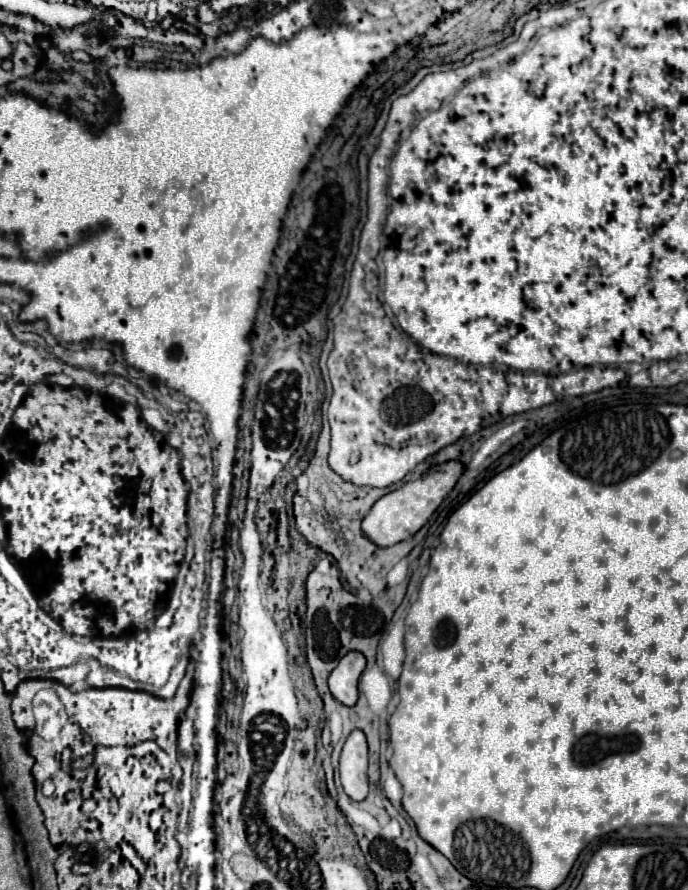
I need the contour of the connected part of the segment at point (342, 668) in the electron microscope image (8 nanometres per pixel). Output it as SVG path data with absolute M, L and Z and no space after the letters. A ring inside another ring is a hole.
M352 650L348 652L340 664L332 670L328 684L330 692L334 694L336 700L340 700L346 706L354 706L358 700L358 678L362 670L366 668L366 658L362 652Z

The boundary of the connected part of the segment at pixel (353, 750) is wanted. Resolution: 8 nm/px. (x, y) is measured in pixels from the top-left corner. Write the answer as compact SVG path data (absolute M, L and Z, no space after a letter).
M352 730L340 754L340 780L352 800L364 800L368 794L368 744L362 730Z

